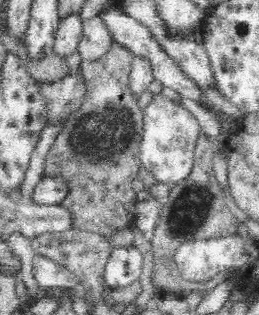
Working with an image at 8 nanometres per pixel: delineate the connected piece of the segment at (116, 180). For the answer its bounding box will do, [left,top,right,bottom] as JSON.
[42,41,143,238]

